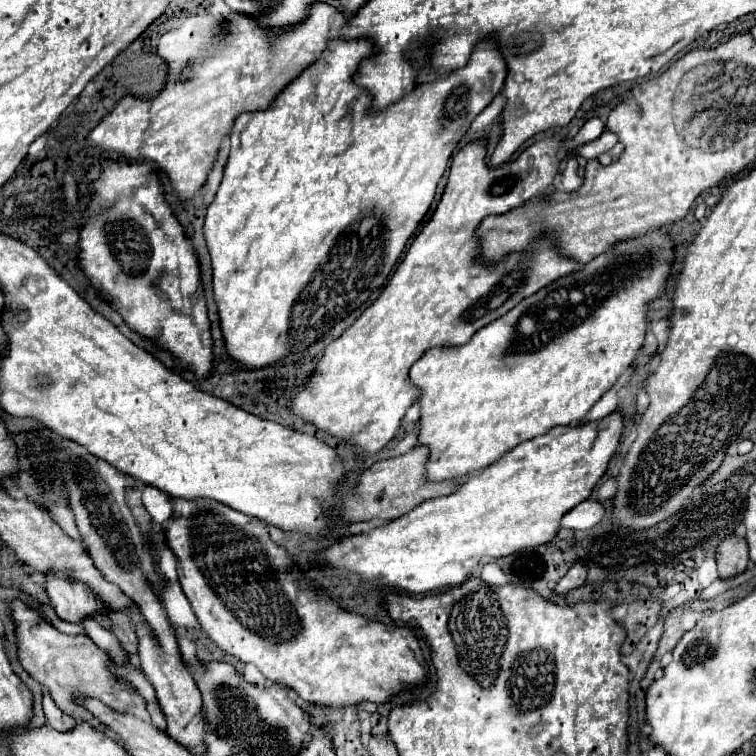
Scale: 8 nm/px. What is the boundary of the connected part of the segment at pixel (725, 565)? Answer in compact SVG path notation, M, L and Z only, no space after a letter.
M730 533L728 537L724 537L716 549L716 561L718 561L718 571L722 579L742 573L748 567L746 539L738 537L736 533Z

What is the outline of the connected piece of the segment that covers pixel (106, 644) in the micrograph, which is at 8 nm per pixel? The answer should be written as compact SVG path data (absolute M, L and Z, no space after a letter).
M86 619L84 623L82 623L82 627L84 627L84 631L86 631L86 635L98 645L98 647L102 647L110 657L112 657L112 661L116 661L116 663L124 663L126 661L126 653L124 653L124 649L120 647L120 641L116 639L116 635L112 635L112 631L106 631L98 621L94 621L94 619Z

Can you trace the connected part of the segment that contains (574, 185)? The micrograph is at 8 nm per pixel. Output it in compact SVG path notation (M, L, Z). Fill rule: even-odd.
M570 157L562 171L562 185L566 191L576 191L582 183L584 183L584 177L578 175L578 163L574 157Z

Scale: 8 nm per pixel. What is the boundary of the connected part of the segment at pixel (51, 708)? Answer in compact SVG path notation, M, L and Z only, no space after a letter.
M44 693L42 697L42 707L44 707L44 715L46 715L46 723L56 729L56 731L68 731L76 725L74 717L68 717L54 701L48 693Z

